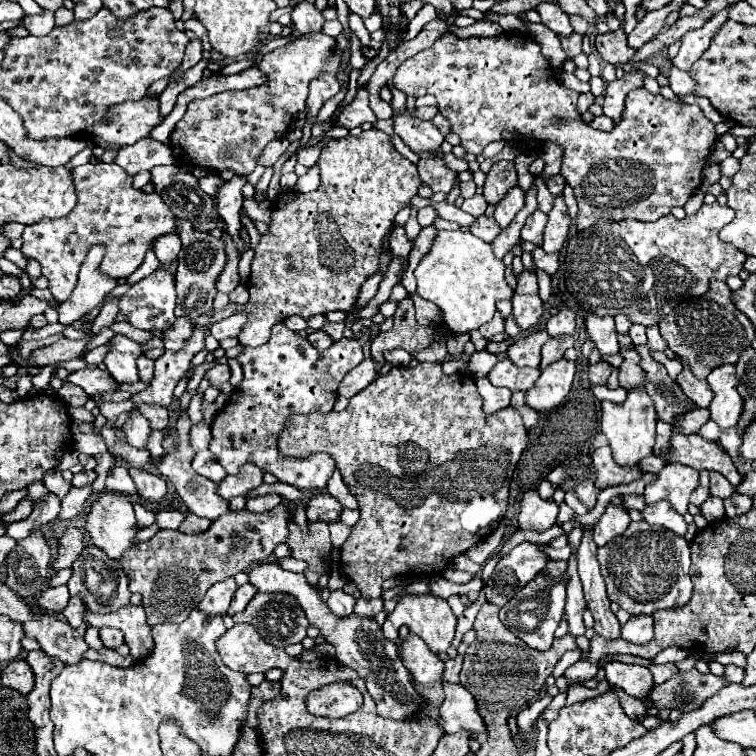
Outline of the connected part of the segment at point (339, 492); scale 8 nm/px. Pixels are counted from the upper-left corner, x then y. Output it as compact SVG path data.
M336 470L336 472L332 474L332 478L328 480L328 492L330 492L344 508L354 508L354 510L358 510L358 500L352 496L352 492L348 492L348 486L344 484L344 480L342 480L342 476L340 476L338 470Z

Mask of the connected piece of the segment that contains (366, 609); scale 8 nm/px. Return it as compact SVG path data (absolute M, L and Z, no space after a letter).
M358 598L356 606L354 606L354 614L358 616L376 616L382 610L382 598L374 598L374 600L364 600Z

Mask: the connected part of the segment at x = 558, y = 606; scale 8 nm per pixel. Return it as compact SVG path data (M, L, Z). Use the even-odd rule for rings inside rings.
M544 572L536 574L508 604L500 608L500 622L508 626L520 640L524 640L534 650L548 650L554 640L554 630L560 624L564 614L566 600L566 584L552 584L552 580L544 580Z

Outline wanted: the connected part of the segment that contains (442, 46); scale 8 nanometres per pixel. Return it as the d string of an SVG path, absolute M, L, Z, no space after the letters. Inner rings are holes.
M446 32L442 34L430 48L418 52L416 56L408 58L398 70L396 70L396 76L394 76L394 86L404 92L406 96L410 94L434 94L438 98L438 110L440 114L450 122L450 130L454 134L460 136L460 142L464 146L466 152L472 152L476 156L482 154L482 150L494 142L494 140L502 140L502 132L510 132L512 136L518 138L518 142L530 142L530 144L540 144L540 142L552 142L552 144L558 144L562 146L564 150L564 156L562 156L562 170L560 174L564 176L564 180L572 186L574 190L574 196L576 196L576 202L578 202L578 222L576 222L576 228L578 230L586 230L590 228L592 224L596 224L598 220L628 220L628 218L634 218L634 220L646 220L646 222L652 222L652 220L658 220L660 216L666 216L670 214L670 208L674 206L684 206L686 200L690 198L690 194L700 186L702 182L702 170L710 158L710 150L712 150L712 144L716 142L716 132L714 132L714 124L702 114L702 110L698 106L680 106L672 100L666 100L662 94L650 94L644 86L640 88L634 88L632 92L628 92L626 96L626 108L624 108L624 116L620 120L620 124L608 134L608 132L600 132L600 130L594 130L586 120L582 120L582 114L578 112L578 92L576 90L570 90L566 88L562 82L558 82L550 62L542 56L540 52L540 44L530 36L530 34L514 34L514 32L508 32L508 34L500 34L500 36L494 36L494 38L458 38L456 34L452 32Z

